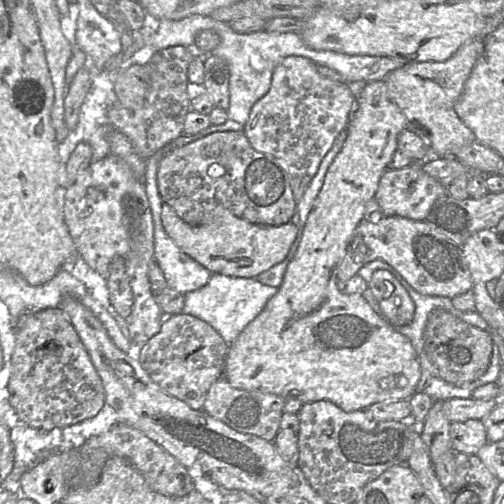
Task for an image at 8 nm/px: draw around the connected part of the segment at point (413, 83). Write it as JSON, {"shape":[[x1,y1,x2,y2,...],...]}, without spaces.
{"shape":[[485,37,465,42,449,59,441,62,408,62,383,79,388,95,408,119,408,129,419,135,435,158,455,157,456,151,476,141,455,111,455,103,463,92,478,58,483,53]]}

